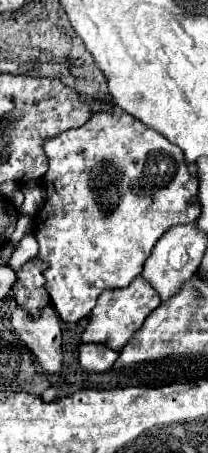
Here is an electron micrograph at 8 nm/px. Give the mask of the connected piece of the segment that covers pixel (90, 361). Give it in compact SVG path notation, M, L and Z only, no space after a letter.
M81 344L79 346L79 364L87 372L105 372L117 360L117 352L105 348L103 344Z

